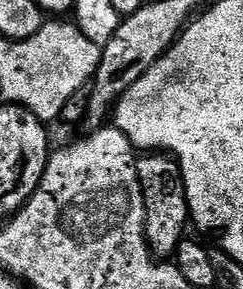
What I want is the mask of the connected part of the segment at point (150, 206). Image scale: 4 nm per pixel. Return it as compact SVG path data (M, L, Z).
M145 153L138 158L137 176L145 206L145 241L157 257L171 257L179 241L186 238L185 226L190 226L189 202L183 185L181 167L168 153Z

